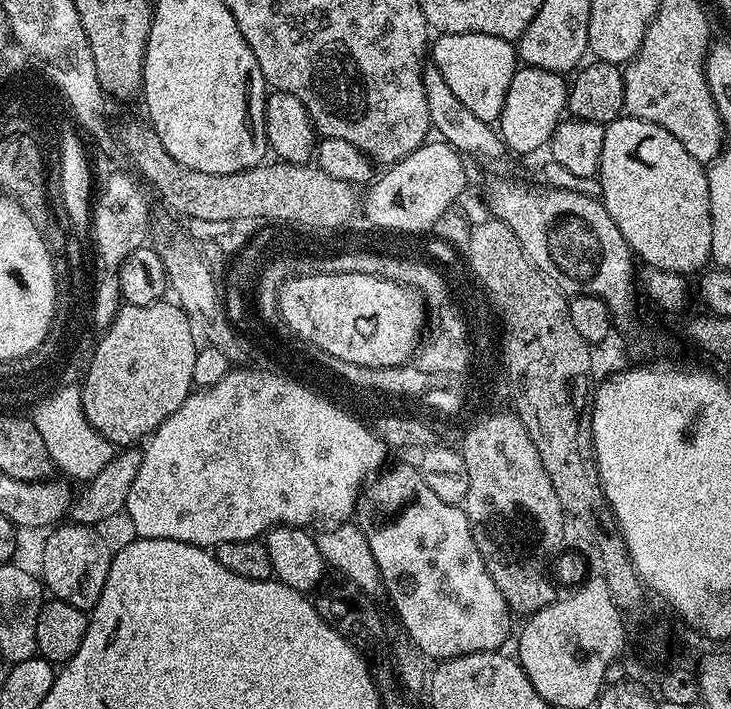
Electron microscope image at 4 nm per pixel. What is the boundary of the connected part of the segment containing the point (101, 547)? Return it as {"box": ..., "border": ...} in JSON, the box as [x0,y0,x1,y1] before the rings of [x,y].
{"box":[42,523,114,610],"border":[[[61,523],[47,533],[47,538],[42,573],[43,587],[48,592],[52,591],[51,595],[55,599],[70,606],[85,610],[95,608],[106,586],[114,552],[102,542],[95,527],[87,524]]]}

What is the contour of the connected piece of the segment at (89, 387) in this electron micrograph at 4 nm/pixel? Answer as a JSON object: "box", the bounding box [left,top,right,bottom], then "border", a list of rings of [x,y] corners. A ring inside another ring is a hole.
{"box":[82,302,198,446],"border":[[[161,302],[158,304],[151,304],[150,306],[134,306],[133,304],[121,303],[116,316],[112,319],[111,324],[105,329],[103,335],[99,337],[97,342],[97,352],[93,354],[93,367],[85,374],[86,384],[82,388],[82,395],[84,398],[84,413],[86,418],[94,426],[94,430],[98,430],[100,435],[113,446],[136,446],[139,445],[145,438],[152,436],[164,420],[170,418],[172,414],[180,406],[182,406],[189,393],[193,391],[194,385],[192,379],[194,378],[194,358],[198,351],[198,339],[191,333],[191,322],[188,320],[187,314],[180,308],[176,302]]]}

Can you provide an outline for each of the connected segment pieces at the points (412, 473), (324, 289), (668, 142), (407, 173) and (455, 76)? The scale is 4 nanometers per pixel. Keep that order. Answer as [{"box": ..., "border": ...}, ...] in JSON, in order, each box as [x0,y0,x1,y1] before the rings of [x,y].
[{"box":[358,463,514,662],"border":[[[415,463],[390,468],[381,471],[361,491],[358,523],[366,534],[366,542],[370,542],[374,562],[378,562],[386,600],[392,603],[401,626],[408,631],[412,639],[408,640],[417,651],[424,652],[433,662],[448,660],[451,656],[465,656],[471,652],[503,649],[514,616],[506,598],[502,598],[498,586],[494,586],[494,578],[490,578],[477,537],[472,537],[473,525],[469,524],[463,507],[442,502],[442,498],[438,498],[438,494],[426,486]]]},{"box":[278,273,426,368],"border":[[[354,273],[293,275],[281,284],[278,297],[278,313],[289,330],[326,354],[358,366],[392,368],[407,365],[413,359],[426,324],[423,299],[405,285],[382,276]]]},{"box":[598,114,712,274],"border":[[[627,114],[621,115],[620,119],[613,124],[607,125],[604,130],[604,141],[602,142],[602,158],[600,159],[600,170],[598,179],[601,184],[600,196],[604,209],[610,214],[610,218],[614,218],[614,226],[618,226],[618,230],[622,230],[622,238],[626,238],[626,242],[632,247],[633,253],[637,257],[644,259],[643,263],[649,268],[661,268],[667,272],[678,272],[681,274],[699,273],[701,269],[712,259],[712,219],[710,218],[710,190],[708,189],[708,173],[705,165],[699,164],[694,158],[690,158],[686,146],[682,146],[682,142],[678,142],[678,138],[674,138],[674,134],[670,134],[670,130],[662,130],[662,126],[651,124],[645,120],[639,120]]]},{"box":[363,138,470,234],"border":[[[439,138],[429,139],[418,150],[387,169],[385,176],[377,175],[367,185],[363,198],[368,201],[368,216],[382,224],[388,234],[418,232],[426,234],[432,221],[442,218],[446,205],[461,184],[470,182],[470,174],[464,169],[465,157]]]},{"box":[430,32,518,124],"border":[[[473,32],[440,34],[431,41],[430,60],[442,70],[442,78],[446,78],[450,90],[454,90],[458,102],[462,102],[474,118],[482,118],[484,124],[499,121],[506,90],[510,90],[510,78],[514,78],[518,67],[518,48],[513,41]]]}]

